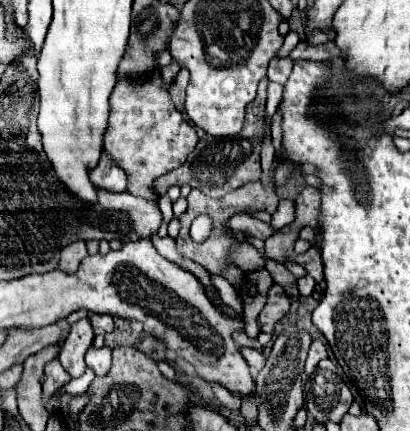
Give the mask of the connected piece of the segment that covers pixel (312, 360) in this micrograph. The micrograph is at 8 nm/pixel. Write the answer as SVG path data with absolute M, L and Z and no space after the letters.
M313 341L311 349L309 349L309 357L307 357L307 361L305 361L305 373L311 375L313 369L317 367L317 363L319 363L321 359L325 359L325 357L327 357L325 345L323 345L321 341Z

